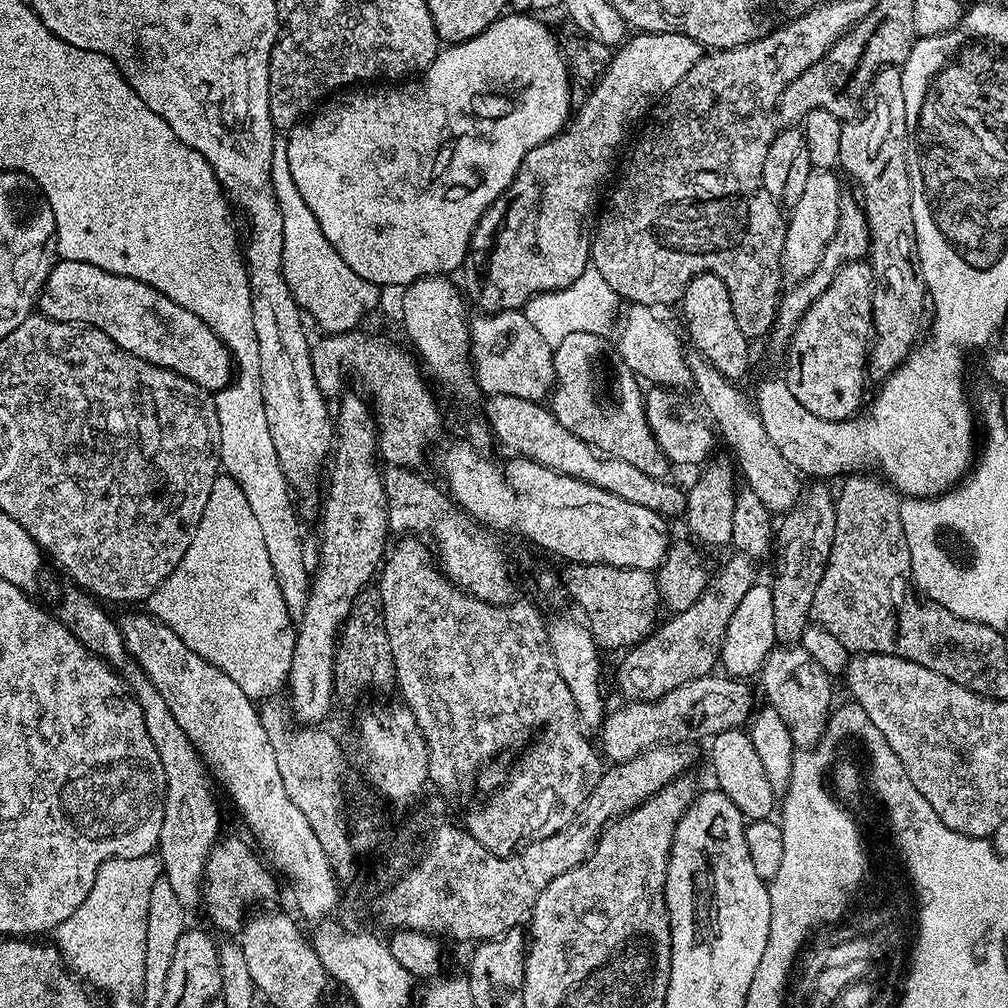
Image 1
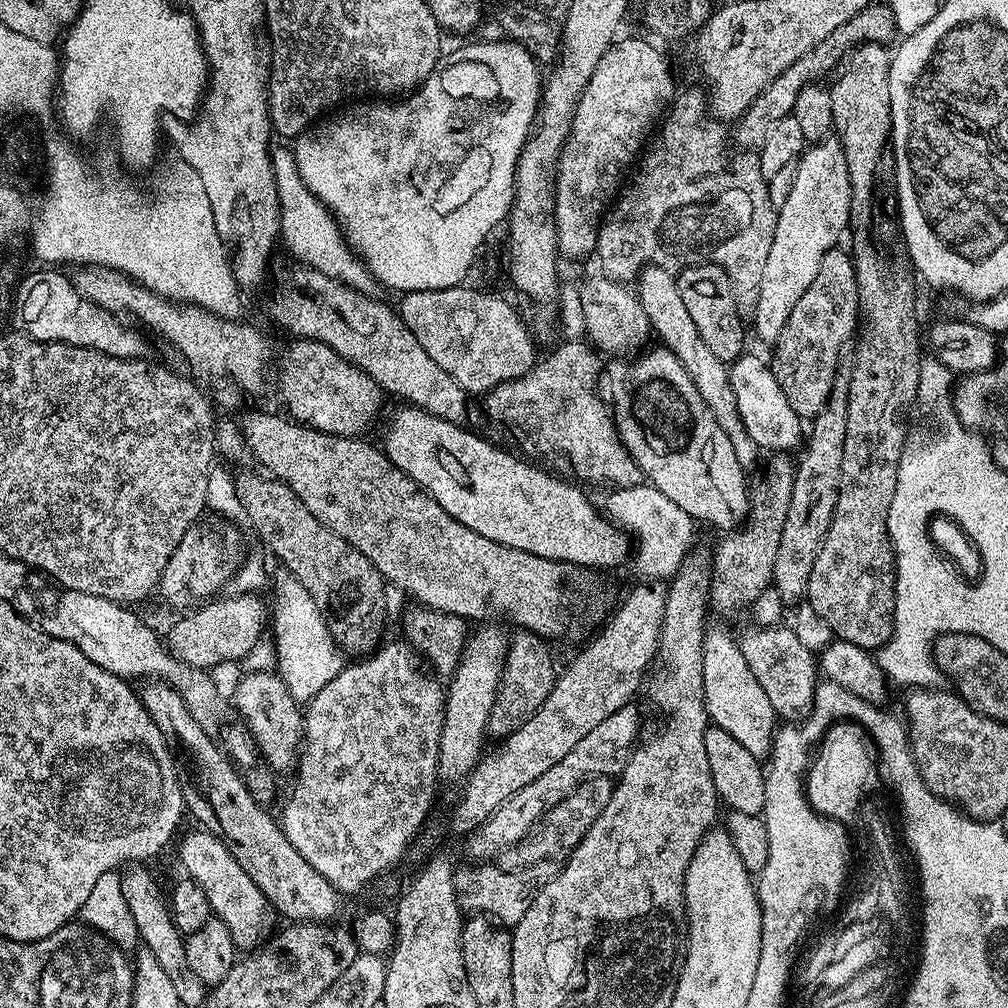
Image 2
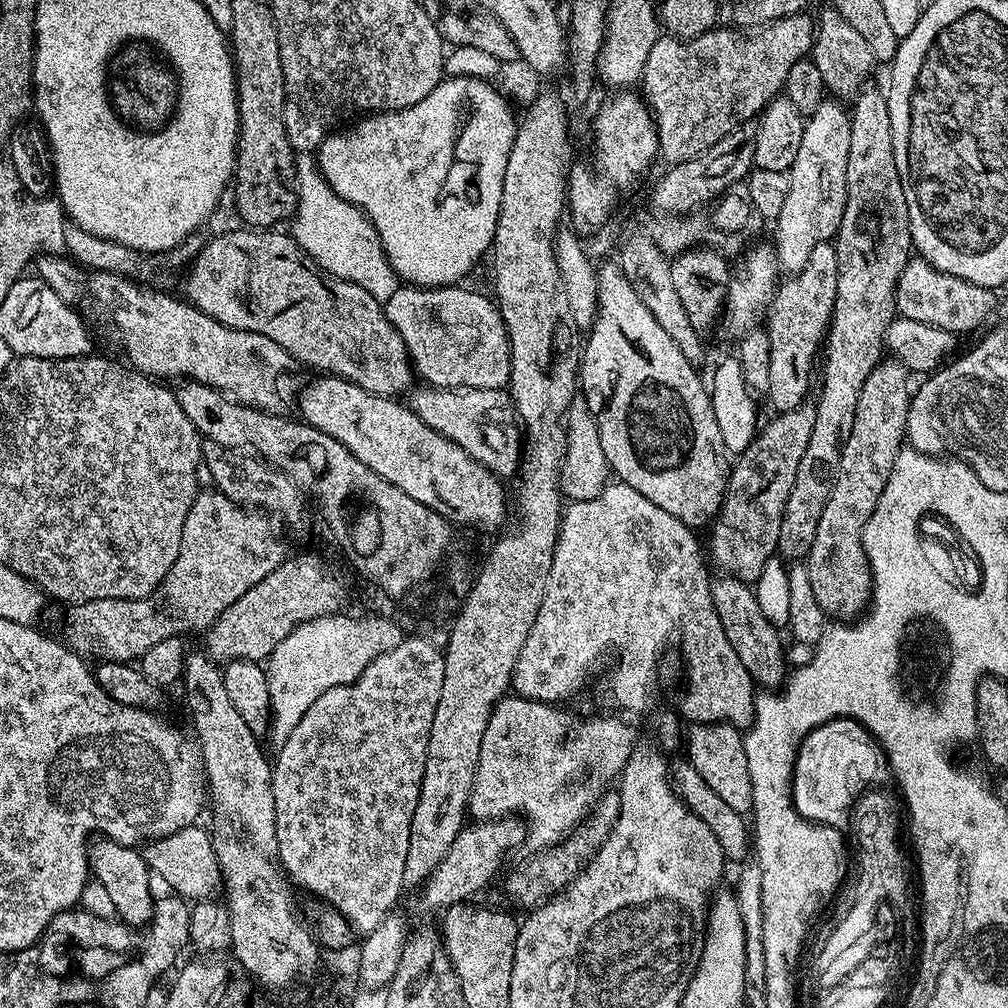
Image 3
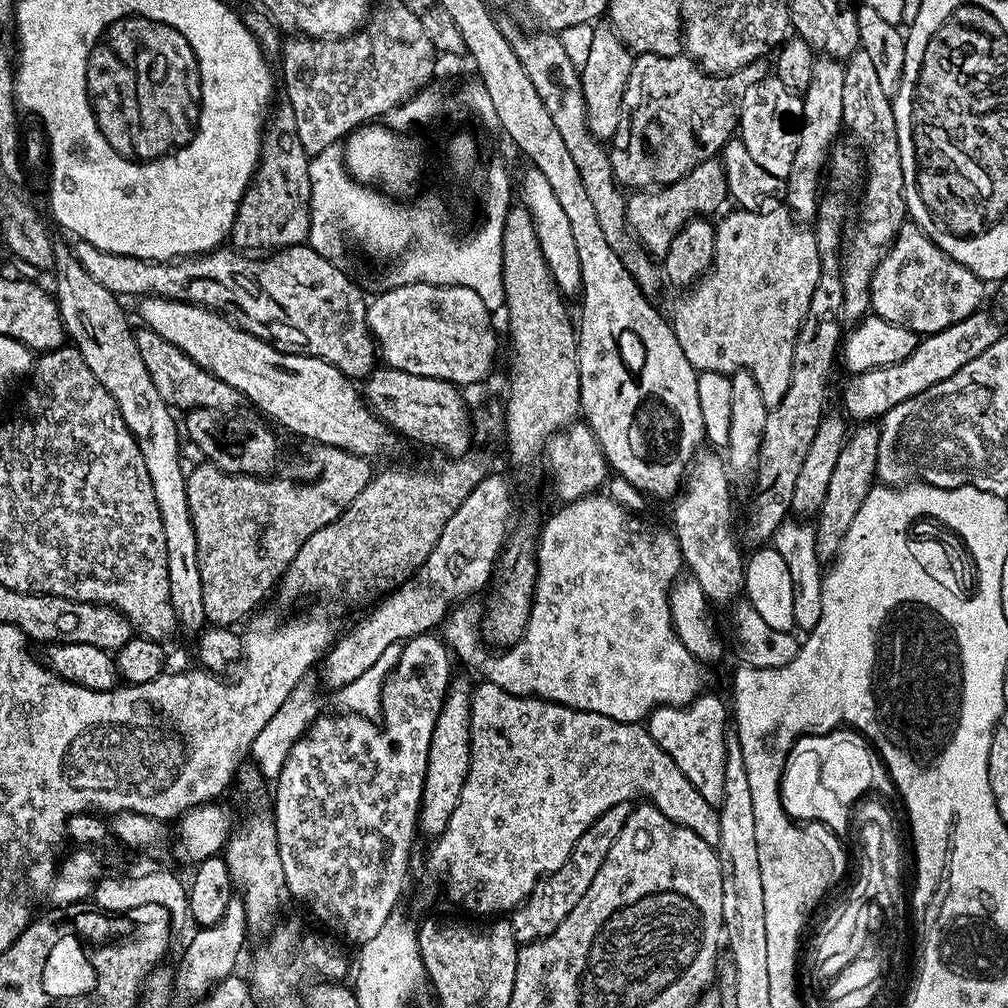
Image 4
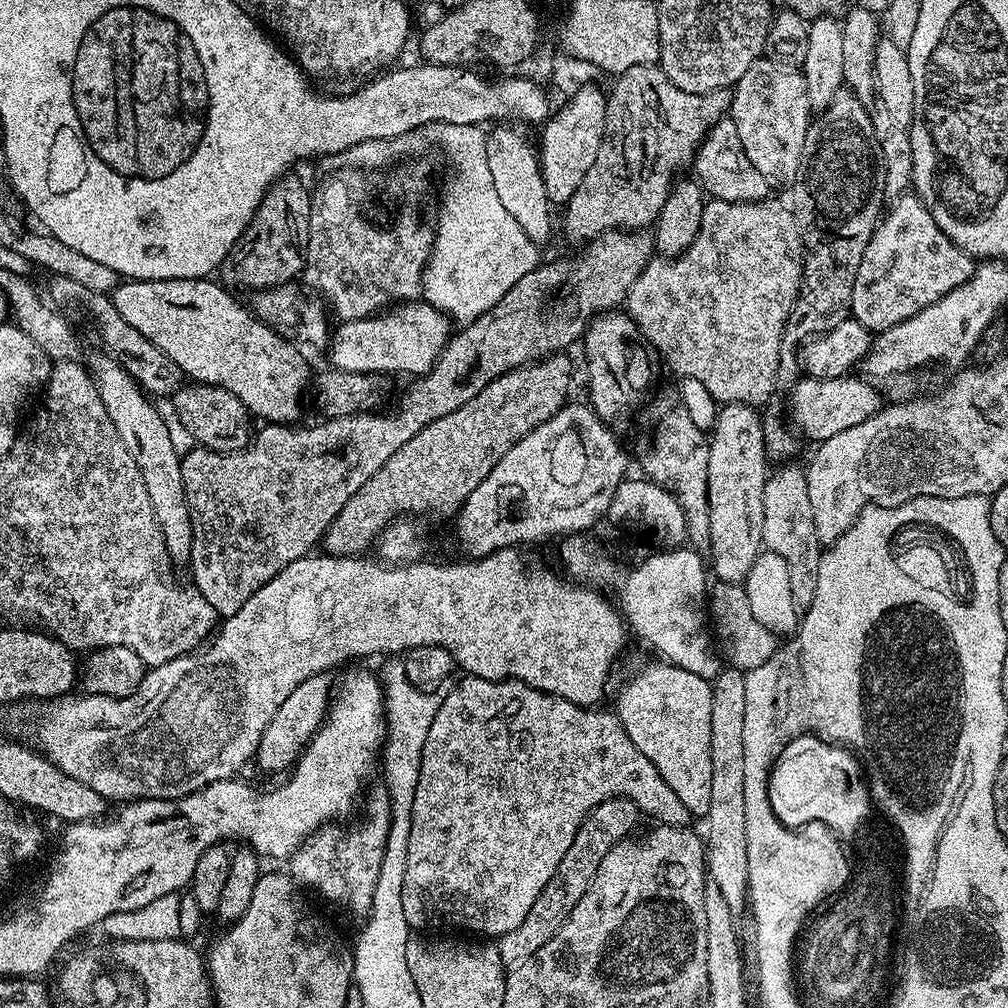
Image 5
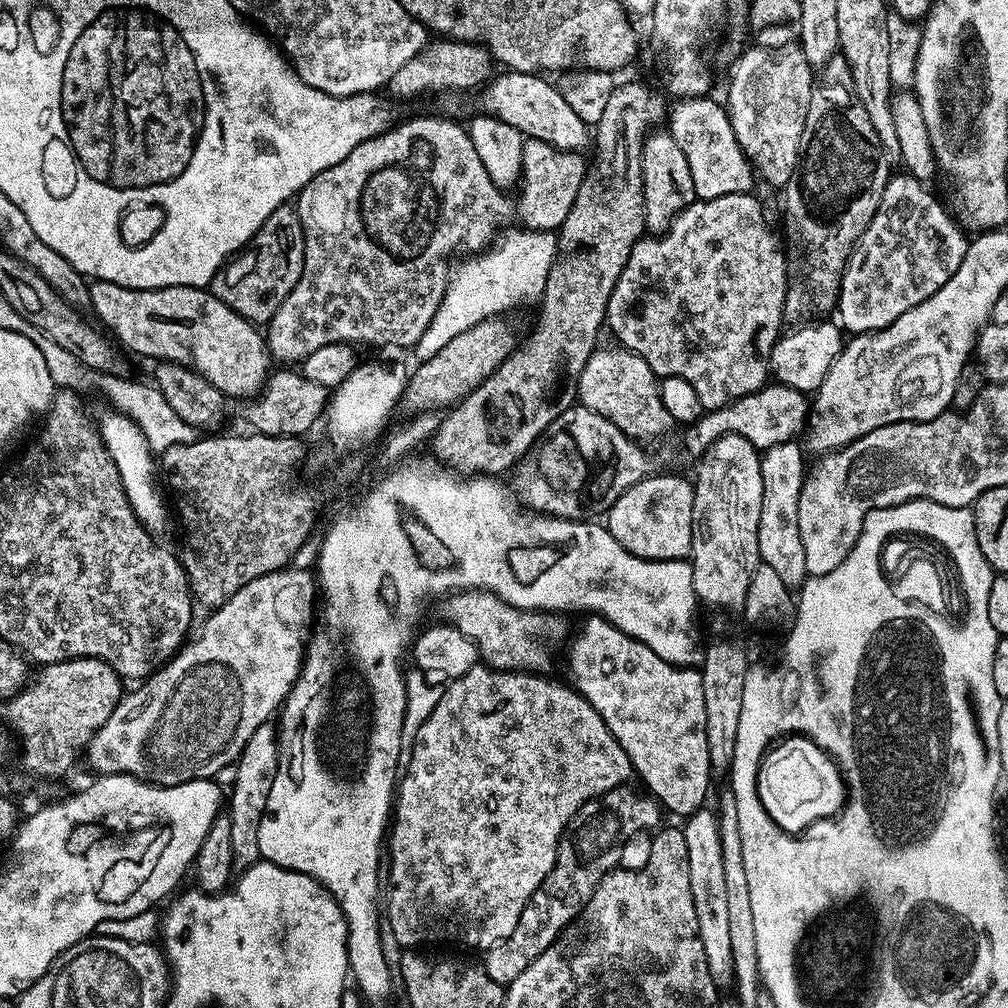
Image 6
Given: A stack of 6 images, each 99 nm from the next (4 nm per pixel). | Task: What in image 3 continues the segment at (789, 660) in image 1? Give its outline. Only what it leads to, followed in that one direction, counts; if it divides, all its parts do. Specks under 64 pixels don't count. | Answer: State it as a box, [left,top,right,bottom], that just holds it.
[712,574,786,690]

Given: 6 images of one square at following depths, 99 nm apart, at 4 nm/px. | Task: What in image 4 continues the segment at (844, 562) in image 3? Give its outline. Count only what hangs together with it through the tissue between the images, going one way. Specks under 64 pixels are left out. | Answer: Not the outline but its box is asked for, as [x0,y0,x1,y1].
[814,422,879,562]

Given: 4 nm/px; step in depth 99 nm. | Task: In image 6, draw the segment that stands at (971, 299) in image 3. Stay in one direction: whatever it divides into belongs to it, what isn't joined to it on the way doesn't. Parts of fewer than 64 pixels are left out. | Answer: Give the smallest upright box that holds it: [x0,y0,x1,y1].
[838,174,969,333]

